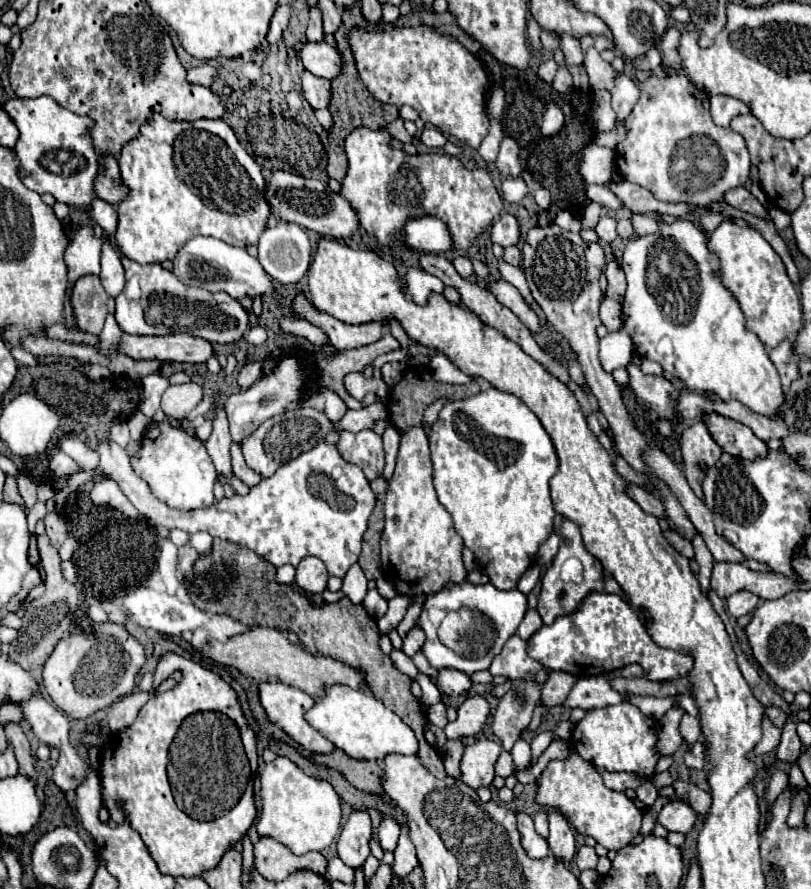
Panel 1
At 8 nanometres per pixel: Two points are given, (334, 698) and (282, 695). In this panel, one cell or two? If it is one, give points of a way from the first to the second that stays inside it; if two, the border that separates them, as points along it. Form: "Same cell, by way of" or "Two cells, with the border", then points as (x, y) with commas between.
Two cells, with the border (316, 699), (316, 704), (305, 715), (306, 720), (322, 736), (325, 736), (332, 742), (336, 749)

